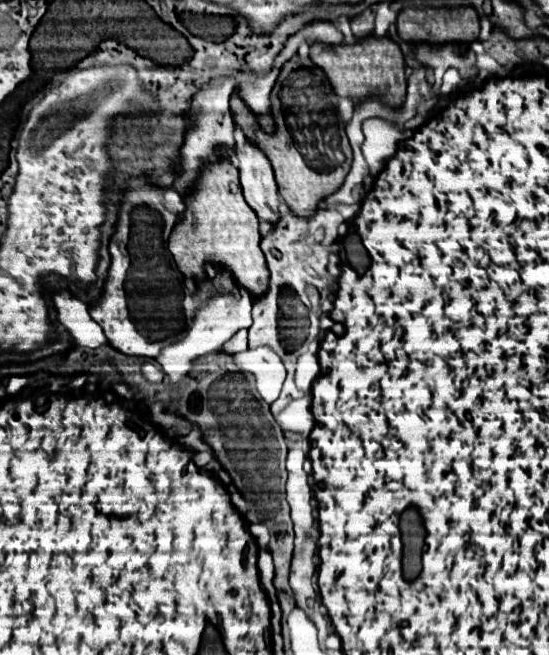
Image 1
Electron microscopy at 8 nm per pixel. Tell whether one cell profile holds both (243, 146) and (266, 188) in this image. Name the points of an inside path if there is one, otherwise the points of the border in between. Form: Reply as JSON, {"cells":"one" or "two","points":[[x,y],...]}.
{"cells":"one","points":[[261,166]]}

